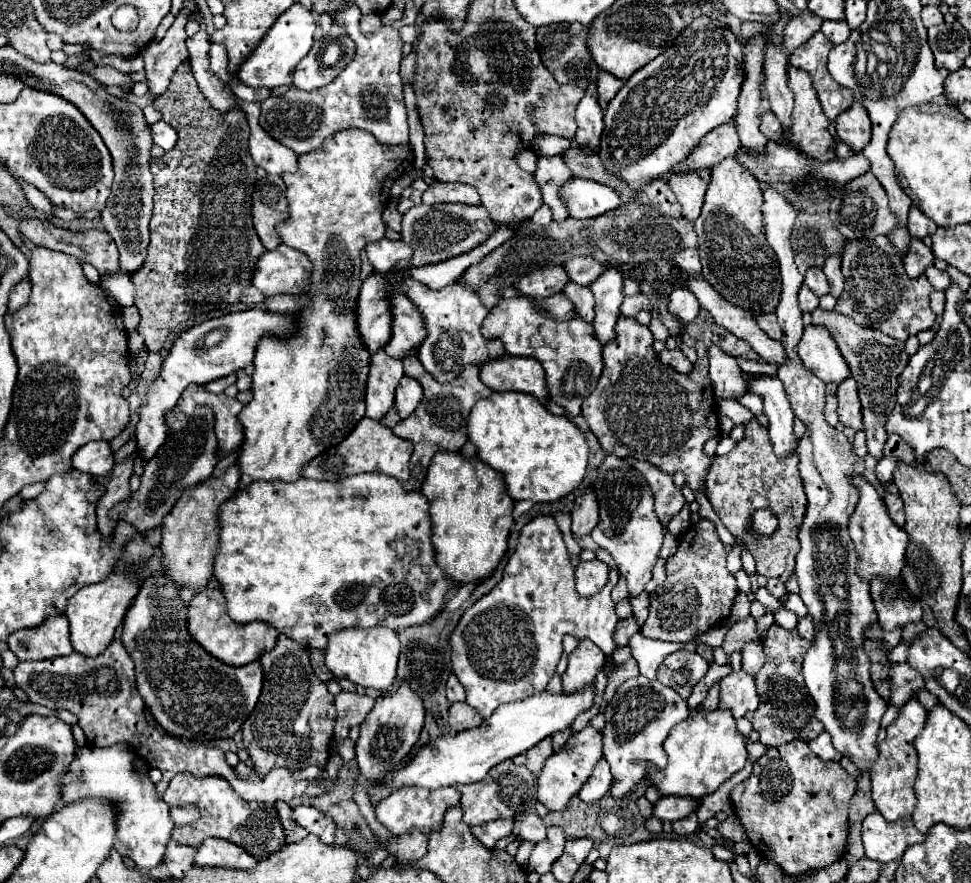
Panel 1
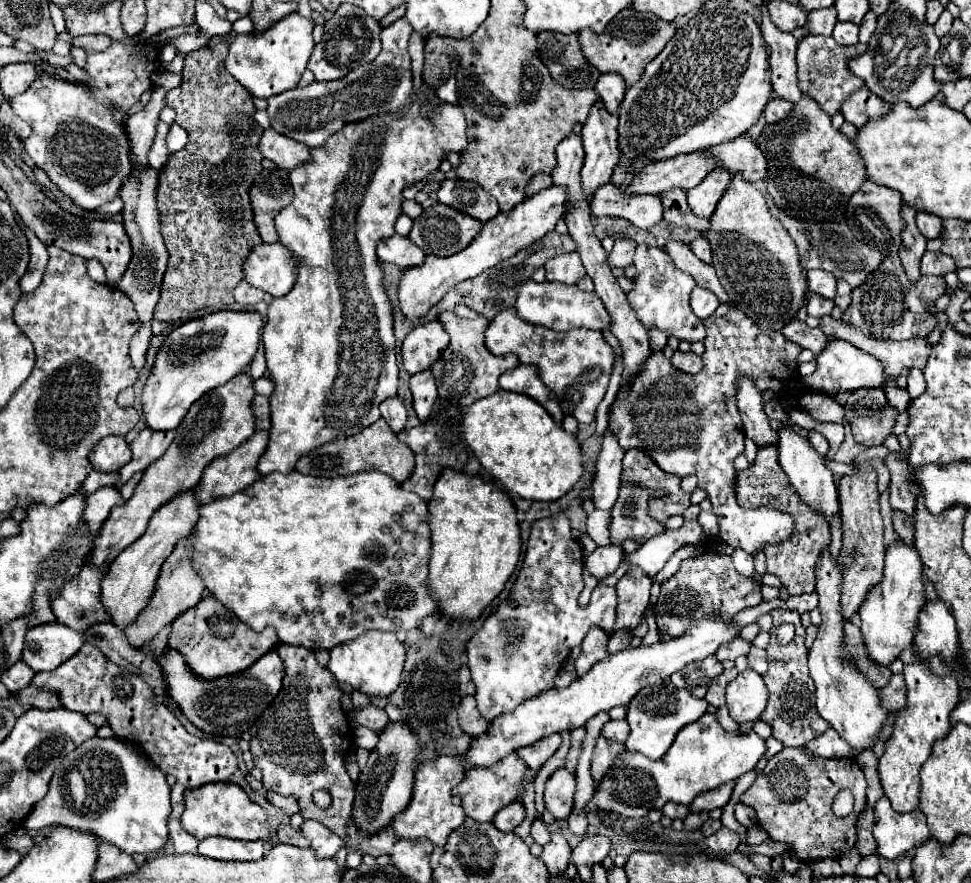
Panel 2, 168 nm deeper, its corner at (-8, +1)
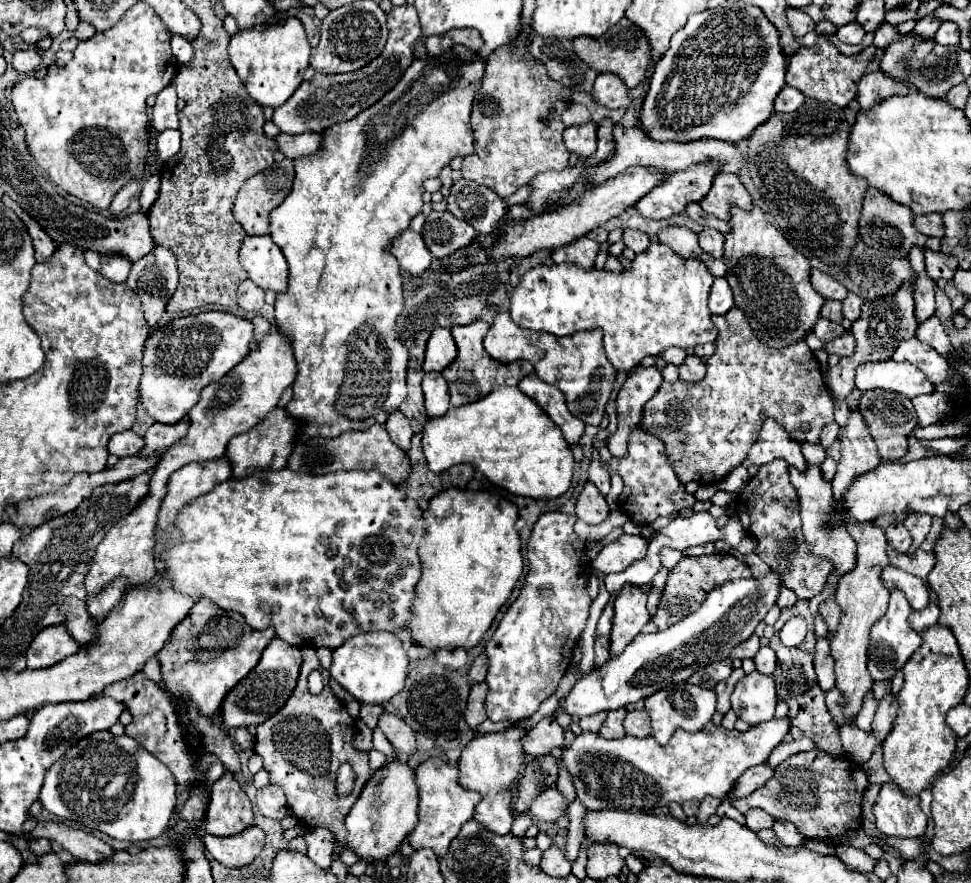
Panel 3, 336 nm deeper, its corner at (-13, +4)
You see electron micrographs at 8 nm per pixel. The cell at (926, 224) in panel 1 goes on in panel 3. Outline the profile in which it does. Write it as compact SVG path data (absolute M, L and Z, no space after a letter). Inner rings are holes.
M942 214L916 216L916 218L914 218L914 226L916 226L916 230L922 232L924 236L944 238L944 222L942 222Z

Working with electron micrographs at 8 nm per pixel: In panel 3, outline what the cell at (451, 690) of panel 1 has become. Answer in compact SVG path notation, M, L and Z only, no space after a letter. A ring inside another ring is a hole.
M480 654L470 668L472 682L482 682L486 678L486 672L488 672L488 658L486 658L486 654Z

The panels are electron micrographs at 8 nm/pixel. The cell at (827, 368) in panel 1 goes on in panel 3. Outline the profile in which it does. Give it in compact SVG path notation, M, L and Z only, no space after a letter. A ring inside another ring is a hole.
M868 362L856 368L856 388L866 392L872 388L884 388L908 398L920 394L932 394L934 384L910 362Z

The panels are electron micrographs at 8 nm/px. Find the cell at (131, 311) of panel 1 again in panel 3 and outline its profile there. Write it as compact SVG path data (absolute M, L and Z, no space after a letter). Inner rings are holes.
M156 246L152 254L132 264L126 284L138 294L148 326L156 326L178 286L174 254L168 248Z

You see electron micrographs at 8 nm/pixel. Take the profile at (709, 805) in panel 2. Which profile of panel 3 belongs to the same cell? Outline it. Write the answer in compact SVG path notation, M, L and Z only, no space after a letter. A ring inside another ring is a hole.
M760 764L760 766L750 768L748 772L744 772L740 776L740 782L736 782L736 790L732 790L730 800L744 798L744 796L752 794L756 788L764 786L772 776L774 776L774 768L768 766L768 764Z

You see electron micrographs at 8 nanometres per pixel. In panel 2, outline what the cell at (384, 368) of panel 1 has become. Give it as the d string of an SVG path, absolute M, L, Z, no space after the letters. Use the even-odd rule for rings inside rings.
M389 397L389 399L385 399L385 401L379 405L379 411L381 411L381 417L389 423L389 427L391 427L395 433L399 433L399 431L405 427L407 409L405 409L401 397Z

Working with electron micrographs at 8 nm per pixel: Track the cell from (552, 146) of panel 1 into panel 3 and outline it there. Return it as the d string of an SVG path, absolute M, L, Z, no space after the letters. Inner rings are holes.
M570 104L564 110L564 114L562 114L564 126L570 126L572 122L574 124L580 124L580 122L586 122L586 120L590 120L590 114L588 114L588 110L586 110L584 104Z

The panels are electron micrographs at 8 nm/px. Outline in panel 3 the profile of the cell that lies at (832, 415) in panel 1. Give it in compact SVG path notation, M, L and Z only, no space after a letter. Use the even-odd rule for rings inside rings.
M734 306L728 314L712 315L711 320L720 330L716 338L716 354L708 358L706 366L706 378L694 386L688 386L686 382L674 382L660 388L660 394L656 398L650 398L644 406L644 418L642 426L656 434L666 444L668 462L672 464L678 480L682 484L694 480L698 484L718 484L718 482L702 482L702 480L724 480L738 464L744 462L748 456L750 446L758 440L758 432L762 428L764 418L774 418L796 442L820 442L820 430L826 422L834 420L834 404L826 390L822 370L818 360L814 358L812 350L804 340L784 348L784 350L772 350L766 348L748 326L748 320L744 318L744 312ZM800 422L808 422L810 430L800 432Z

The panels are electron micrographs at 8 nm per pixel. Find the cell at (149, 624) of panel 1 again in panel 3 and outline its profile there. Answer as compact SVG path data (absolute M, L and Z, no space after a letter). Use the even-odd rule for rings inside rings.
M274 636L272 642L262 652L258 666L242 682L238 682L238 686L234 690L230 690L228 698L224 700L224 714L222 714L224 726L228 730L232 730L232 728L240 728L240 726L246 728L246 726L258 726L258 724L266 722L292 696L296 682L298 682L300 666L302 666L300 648Z

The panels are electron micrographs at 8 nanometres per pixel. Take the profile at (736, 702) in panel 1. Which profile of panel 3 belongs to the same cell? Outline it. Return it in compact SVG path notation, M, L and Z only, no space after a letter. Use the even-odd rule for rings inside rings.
M752 672L744 676L734 692L732 692L732 710L740 720L750 726L772 720L776 710L776 688L772 676L762 676L760 672Z

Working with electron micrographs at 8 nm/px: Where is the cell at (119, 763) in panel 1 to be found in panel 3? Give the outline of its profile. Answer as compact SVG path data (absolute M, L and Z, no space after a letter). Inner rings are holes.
M94 732L50 766L40 790L42 806L64 820L80 822L116 840L142 842L160 836L176 808L172 772L130 736Z

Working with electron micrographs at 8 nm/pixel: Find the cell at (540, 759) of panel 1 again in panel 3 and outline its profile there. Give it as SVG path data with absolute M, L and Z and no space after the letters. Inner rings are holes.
M546 716L526 732L522 742L524 742L526 754L530 754L530 756L548 754L552 748L564 746L564 730L556 722L554 716Z

